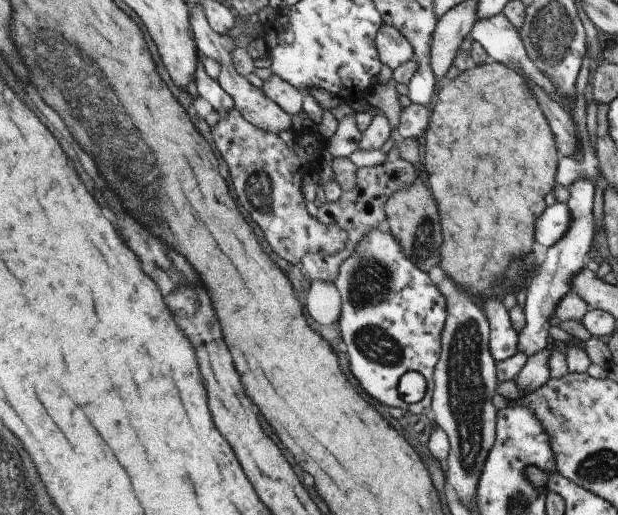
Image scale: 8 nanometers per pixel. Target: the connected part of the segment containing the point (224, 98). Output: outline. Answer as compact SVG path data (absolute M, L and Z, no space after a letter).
M200 54L200 64L197 66L195 83L199 89L201 98L206 100L214 110L226 116L234 107L235 102L232 96L224 90L224 87L218 82L218 79L210 78L206 74L206 68L202 61L206 56Z

